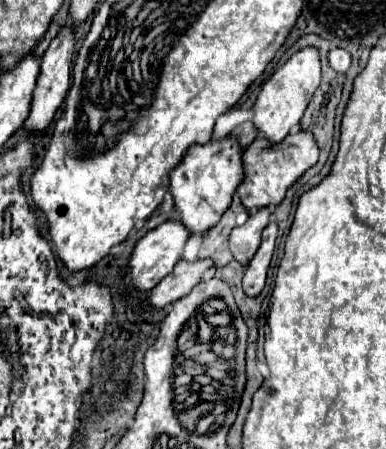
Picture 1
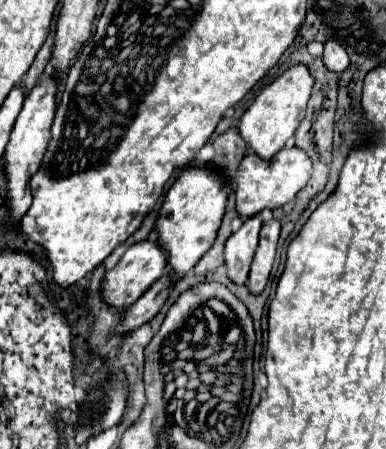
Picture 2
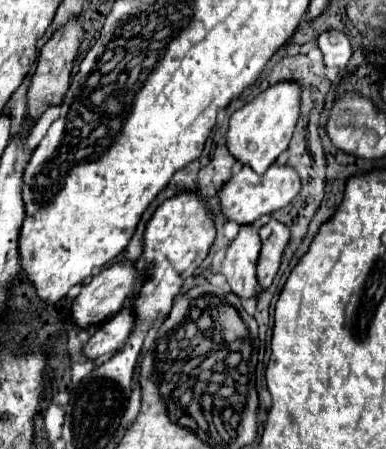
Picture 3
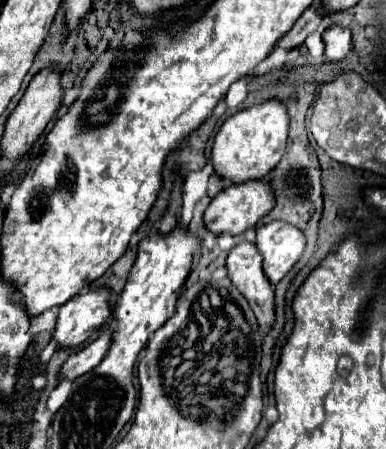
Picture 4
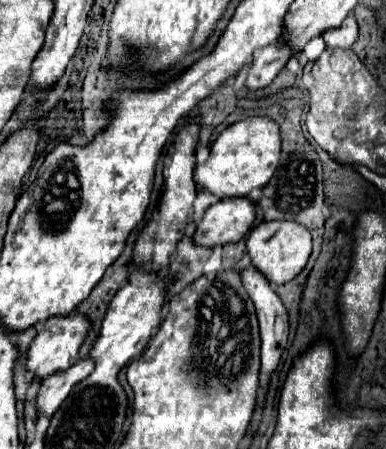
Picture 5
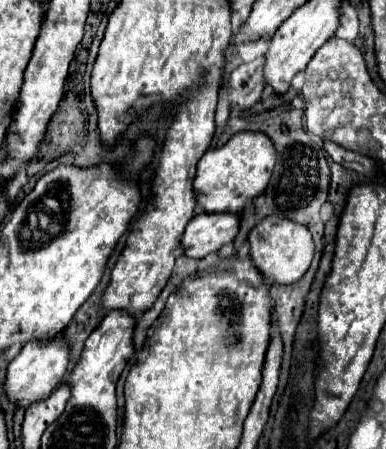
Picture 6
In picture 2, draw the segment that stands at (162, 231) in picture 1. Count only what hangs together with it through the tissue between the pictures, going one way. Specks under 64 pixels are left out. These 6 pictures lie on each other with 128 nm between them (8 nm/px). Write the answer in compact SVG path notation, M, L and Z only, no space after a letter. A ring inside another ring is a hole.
M150 240L132 244L126 250L126 254L120 258L120 262L106 272L106 278L102 282L104 302L110 306L128 308L130 304L134 304L136 298L140 298L140 294L144 294L166 272L166 268L168 268L168 256L164 256L164 248L160 248L160 244Z

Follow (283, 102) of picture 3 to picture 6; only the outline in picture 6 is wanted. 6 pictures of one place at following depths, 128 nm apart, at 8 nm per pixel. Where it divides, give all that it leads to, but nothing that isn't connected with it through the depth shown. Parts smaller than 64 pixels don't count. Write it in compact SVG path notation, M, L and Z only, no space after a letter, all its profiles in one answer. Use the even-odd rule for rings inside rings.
M238 132L238 134L234 134L224 146L208 150L200 158L198 172L194 178L194 192L196 192L198 204L202 204L206 212L224 212L224 210L226 212L240 212L248 198L256 198L260 192L264 192L264 188L268 186L268 180L272 176L274 162L276 162L276 148L274 148L272 140L268 140L268 136L264 136L264 132Z

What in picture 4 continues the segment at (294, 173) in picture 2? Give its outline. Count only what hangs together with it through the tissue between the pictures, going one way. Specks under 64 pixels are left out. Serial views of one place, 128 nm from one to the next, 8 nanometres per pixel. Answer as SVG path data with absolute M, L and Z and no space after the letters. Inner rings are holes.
M246 180L244 184L230 184L228 188L224 188L206 208L204 222L216 234L230 232L238 236L246 228L256 226L270 210L272 210L272 184L264 180Z

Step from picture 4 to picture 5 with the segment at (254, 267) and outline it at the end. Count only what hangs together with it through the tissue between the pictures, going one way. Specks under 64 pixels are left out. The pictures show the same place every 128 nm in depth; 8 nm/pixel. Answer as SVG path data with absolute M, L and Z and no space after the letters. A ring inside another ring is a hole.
M248 264L246 268L240 270L240 278L242 278L242 284L244 284L250 300L256 306L256 316L258 316L258 322L260 322L260 338L262 338L262 370L260 370L262 394L260 394L260 402L262 402L270 372L278 366L282 350L284 350L286 340L288 340L288 312L286 312L282 300L278 298L278 294L274 292L274 288L268 284L266 276L262 272L256 272L256 268L252 268L252 264Z

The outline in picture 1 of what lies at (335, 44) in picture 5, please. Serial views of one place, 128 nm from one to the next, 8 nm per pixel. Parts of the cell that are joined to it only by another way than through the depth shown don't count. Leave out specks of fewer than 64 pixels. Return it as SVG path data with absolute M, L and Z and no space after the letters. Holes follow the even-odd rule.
M334 48L334 50L330 50L328 60L330 60L330 66L332 66L336 72L346 72L346 70L350 68L350 64L352 64L350 54L348 54L346 50L342 50L342 48Z

